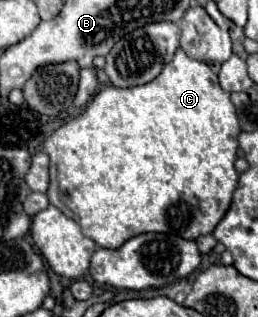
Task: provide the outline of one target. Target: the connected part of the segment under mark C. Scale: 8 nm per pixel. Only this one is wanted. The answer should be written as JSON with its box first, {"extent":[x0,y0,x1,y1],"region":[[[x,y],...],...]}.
{"extent":[42,49,240,249],"region":[[[182,49],[176,51],[174,59],[164,65],[162,73],[146,83],[146,85],[138,85],[138,87],[114,87],[108,85],[104,89],[100,89],[90,103],[86,105],[86,109],[74,117],[72,121],[64,123],[62,127],[58,127],[46,141],[42,151],[48,153],[49,177],[50,183],[47,191],[49,203],[56,206],[66,216],[72,217],[78,221],[78,225],[82,227],[82,233],[86,237],[90,237],[92,241],[96,241],[96,245],[104,247],[104,249],[120,249],[122,243],[126,243],[130,237],[136,237],[140,233],[178,233],[184,239],[198,239],[200,235],[208,235],[214,231],[214,227],[218,225],[218,221],[224,217],[224,213],[230,207],[230,199],[232,199],[232,191],[236,189],[238,183],[238,173],[234,169],[234,161],[236,161],[236,149],[238,149],[238,141],[236,137],[240,135],[240,123],[238,123],[238,115],[232,101],[230,93],[220,89],[218,77],[210,71],[210,67],[204,61],[196,61],[190,59]]]}

